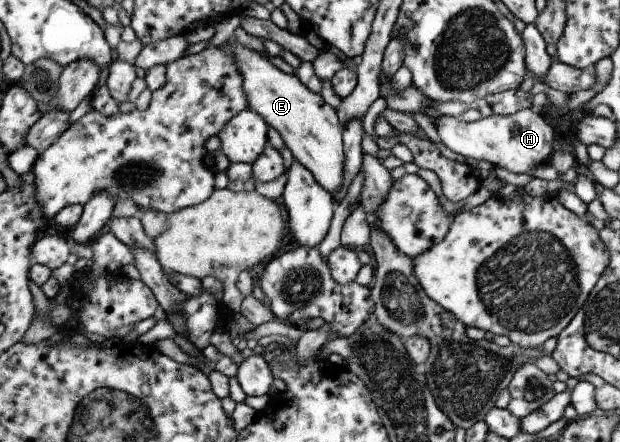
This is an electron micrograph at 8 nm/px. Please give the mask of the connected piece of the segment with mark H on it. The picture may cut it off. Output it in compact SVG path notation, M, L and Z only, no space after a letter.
M523 109L511 116L491 116L465 122L453 116L439 116L432 122L441 142L451 151L477 161L486 161L513 174L524 174L547 163L553 154L556 130L539 113Z

